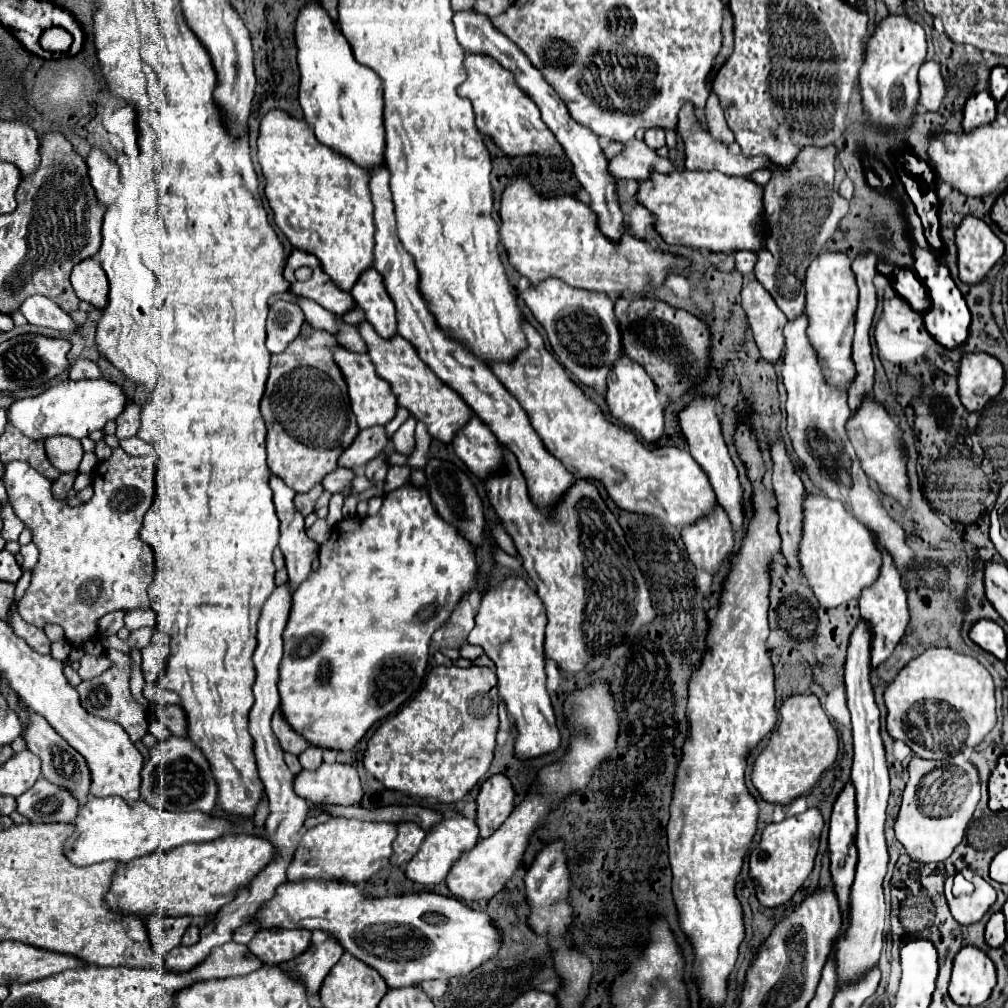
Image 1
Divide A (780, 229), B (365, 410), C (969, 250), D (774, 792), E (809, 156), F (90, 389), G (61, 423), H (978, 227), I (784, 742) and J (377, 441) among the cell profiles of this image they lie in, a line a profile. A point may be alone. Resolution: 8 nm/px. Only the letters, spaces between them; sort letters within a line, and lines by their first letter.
A E
B
C H
D I
F G
J

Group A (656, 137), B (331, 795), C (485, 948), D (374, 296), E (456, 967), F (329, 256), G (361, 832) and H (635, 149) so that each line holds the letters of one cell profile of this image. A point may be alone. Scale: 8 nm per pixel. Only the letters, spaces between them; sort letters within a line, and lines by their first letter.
A
B
C E
D
F
G
H

